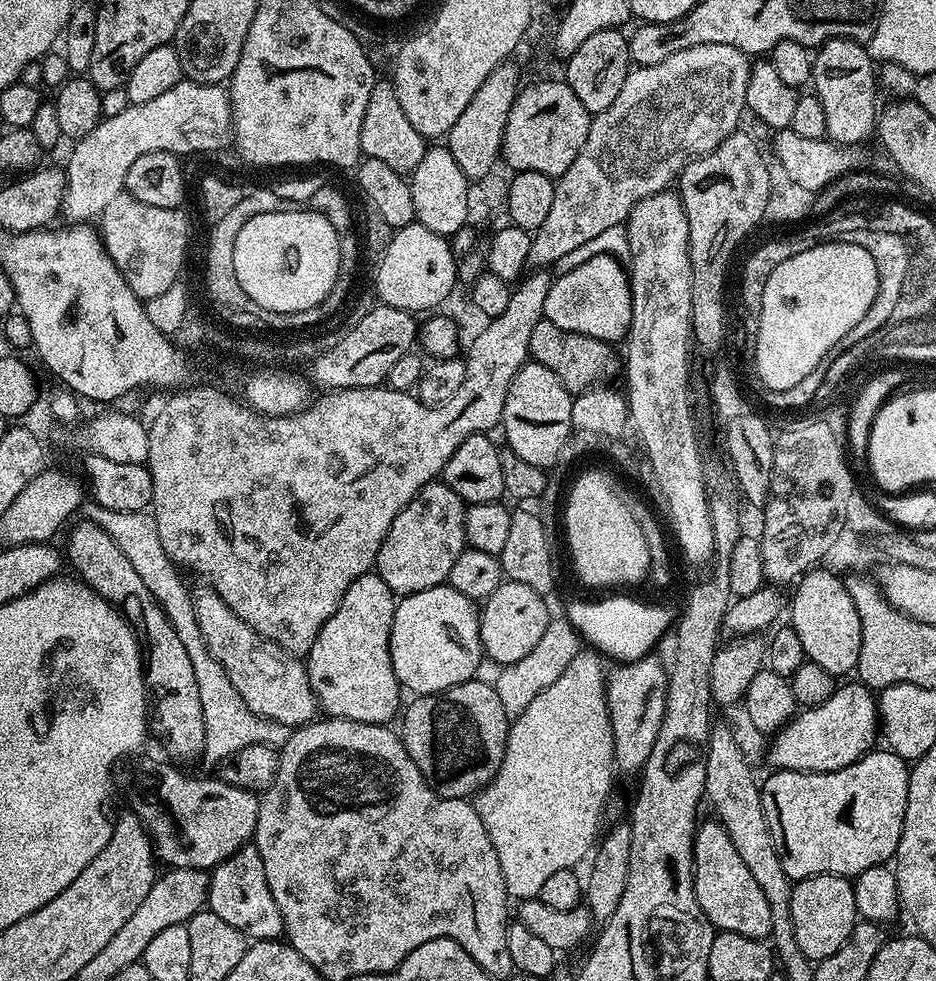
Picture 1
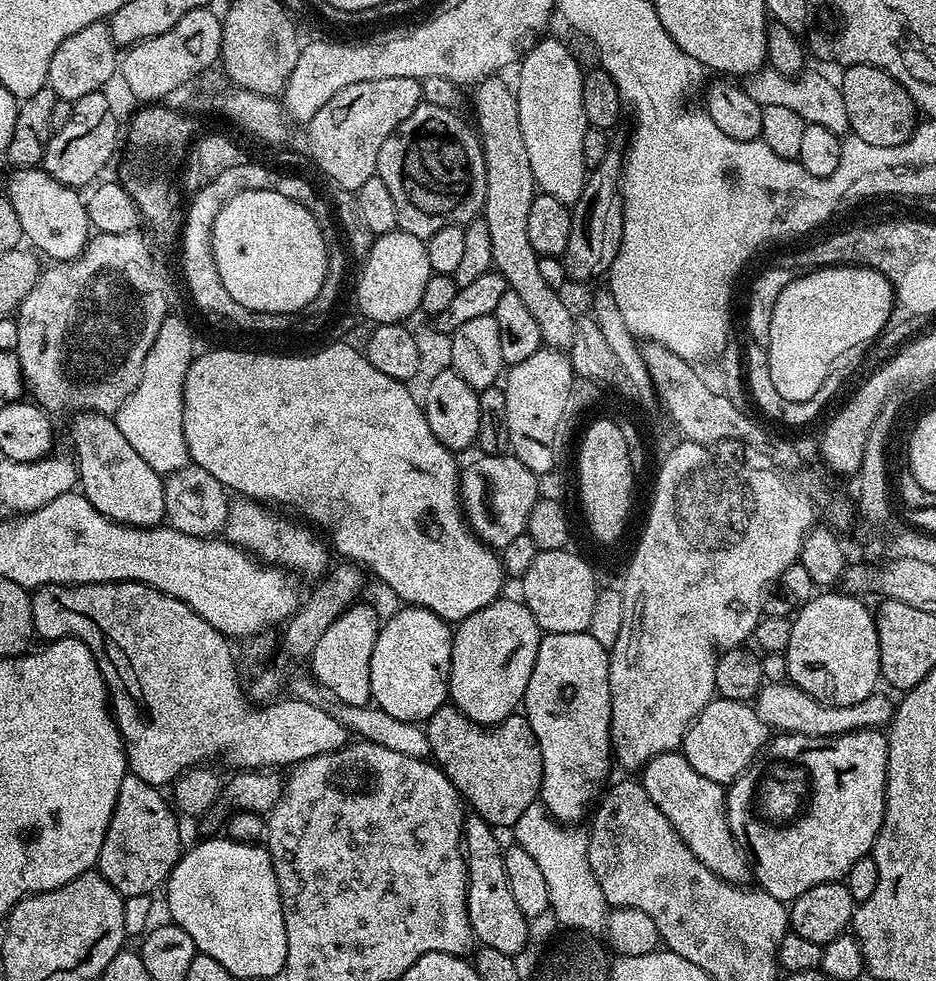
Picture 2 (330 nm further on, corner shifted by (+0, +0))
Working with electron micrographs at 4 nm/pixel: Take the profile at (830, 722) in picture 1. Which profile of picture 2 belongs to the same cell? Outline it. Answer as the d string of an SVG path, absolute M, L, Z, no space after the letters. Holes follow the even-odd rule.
M713 698L700 711L700 717L688 727L682 751L690 766L694 766L694 770L698 770L702 778L710 778L714 782L728 786L761 755L769 740L770 729L758 718L751 703Z

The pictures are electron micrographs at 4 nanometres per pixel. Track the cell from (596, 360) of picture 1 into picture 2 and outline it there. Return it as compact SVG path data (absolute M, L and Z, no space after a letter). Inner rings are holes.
M485 78L475 85L472 108L476 111L474 128L480 137L486 166L486 198L482 218L490 230L492 263L508 282L508 287L530 309L538 322L540 339L549 348L568 350L574 342L577 317L564 305L561 293L542 279L538 270L540 257L526 234L526 217L538 194L536 179L526 158L526 142L522 142L522 126L518 126L518 102L515 91L500 78Z

